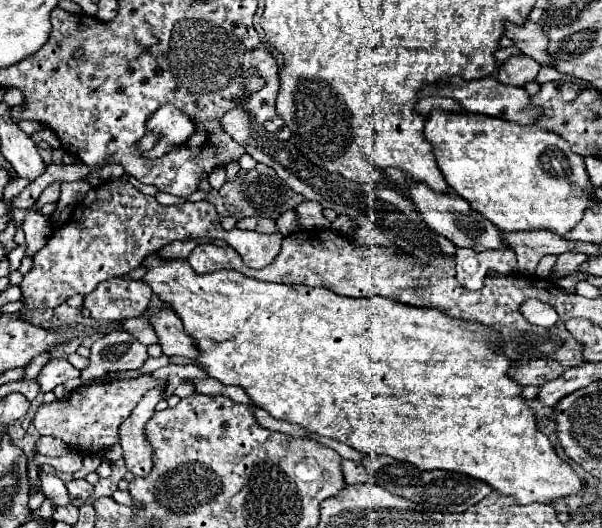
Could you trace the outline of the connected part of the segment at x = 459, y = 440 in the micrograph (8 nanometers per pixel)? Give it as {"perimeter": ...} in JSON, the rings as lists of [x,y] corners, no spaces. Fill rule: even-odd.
{"perimeter":[[[148,255],[148,259],[144,259],[144,265],[148,267],[148,273],[142,277],[142,281],[146,281],[152,287],[152,291],[158,293],[160,299],[164,303],[168,303],[180,315],[186,333],[190,333],[190,337],[194,337],[194,341],[198,341],[198,347],[202,349],[202,353],[196,359],[196,363],[210,377],[218,379],[220,383],[242,387],[250,395],[250,399],[258,407],[268,411],[274,419],[284,419],[288,423],[304,427],[306,431],[342,441],[364,455],[388,455],[388,457],[400,459],[400,461],[408,461],[422,471],[446,469],[446,471],[458,471],[458,473],[470,475],[478,481],[488,483],[494,491],[498,491],[502,495],[516,497],[518,505],[530,505],[536,501],[552,503],[556,499],[580,495],[586,489],[582,479],[576,475],[576,471],[556,455],[550,439],[538,429],[536,411],[530,409],[528,401],[522,397],[522,385],[516,383],[512,377],[508,377],[508,371],[514,369],[518,363],[502,353],[502,337],[498,331],[490,329],[488,325],[452,319],[438,309],[412,307],[412,305],[404,305],[400,301],[392,301],[386,297],[352,299],[352,297],[336,295],[324,287],[266,283],[266,281],[250,279],[250,277],[242,275],[240,271],[230,271],[230,269],[198,275],[196,271],[192,271],[192,267],[188,265],[186,259],[162,261],[158,255]]]}

